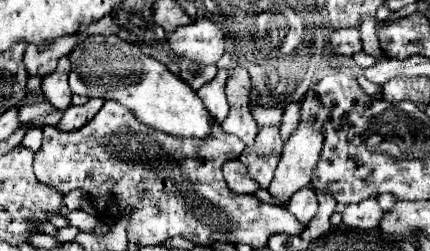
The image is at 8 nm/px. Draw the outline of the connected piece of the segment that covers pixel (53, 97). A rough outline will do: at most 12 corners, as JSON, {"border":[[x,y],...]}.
{"border":[[70,60],[42,78],[44,98],[58,110],[70,106]]}

